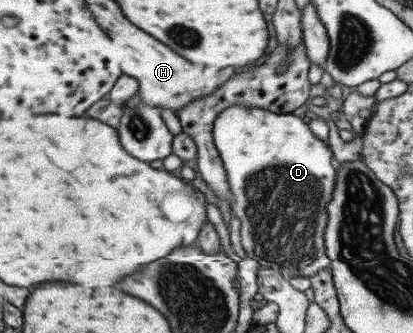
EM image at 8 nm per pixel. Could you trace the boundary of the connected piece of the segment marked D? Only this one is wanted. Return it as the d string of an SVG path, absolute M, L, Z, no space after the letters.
M231 105L227 109L221 109L217 113L212 123L212 135L211 140L214 143L217 152L219 152L219 158L223 162L223 168L225 168L225 174L227 174L227 184L230 188L230 197L233 198L233 203L230 205L231 216L237 216L240 222L240 243L245 257L253 259L258 266L265 266L271 268L277 268L285 279L290 277L311 277L313 274L317 274L320 270L328 268L330 260L326 257L325 246L323 246L325 227L328 223L328 216L326 206L332 199L332 194L335 188L335 167L331 165L331 159L333 159L329 146L325 145L323 140L319 140L309 130L308 123L303 122L300 117L293 114L278 114L271 113L269 111L263 111L259 107L241 107L241 105Z

